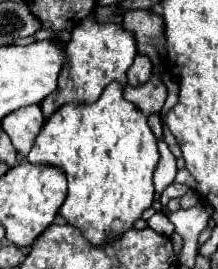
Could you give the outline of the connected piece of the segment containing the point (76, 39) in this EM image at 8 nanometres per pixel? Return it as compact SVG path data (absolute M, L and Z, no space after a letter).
M87 16L87 20L83 20L73 30L73 36L65 46L65 52L69 62L59 76L57 90L51 96L47 96L47 100L43 100L41 104L41 112L45 120L65 104L71 104L71 102L93 104L101 96L105 86L111 82L119 82L125 88L127 68L133 64L137 56L137 48L131 32L123 32L119 24L99 24L93 16Z

